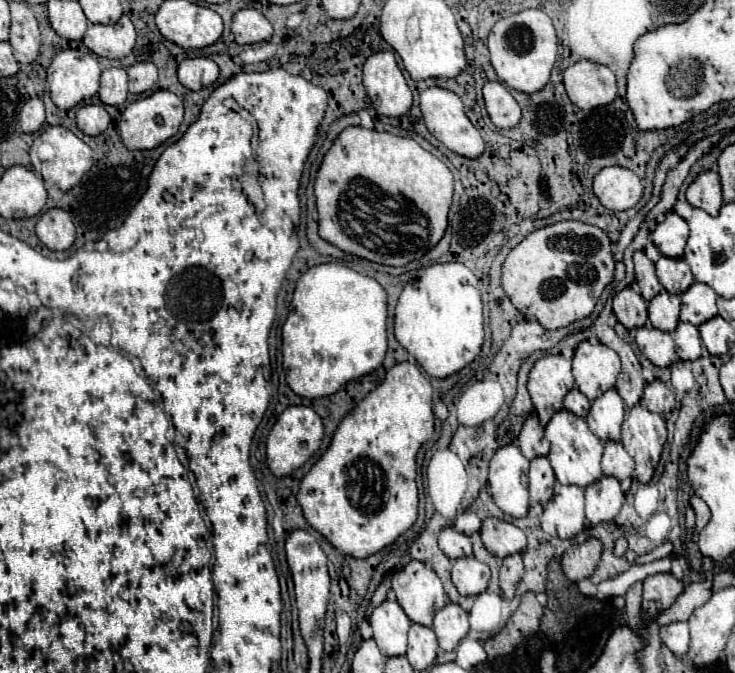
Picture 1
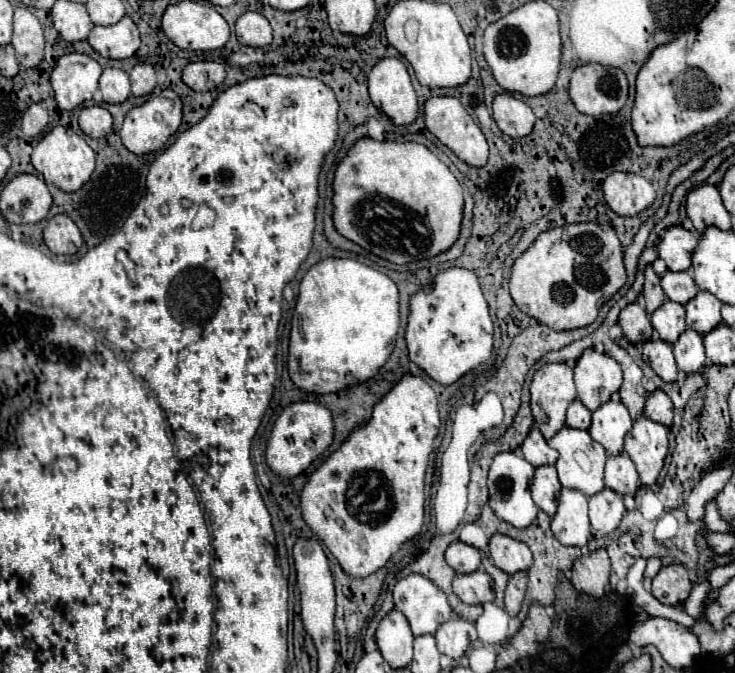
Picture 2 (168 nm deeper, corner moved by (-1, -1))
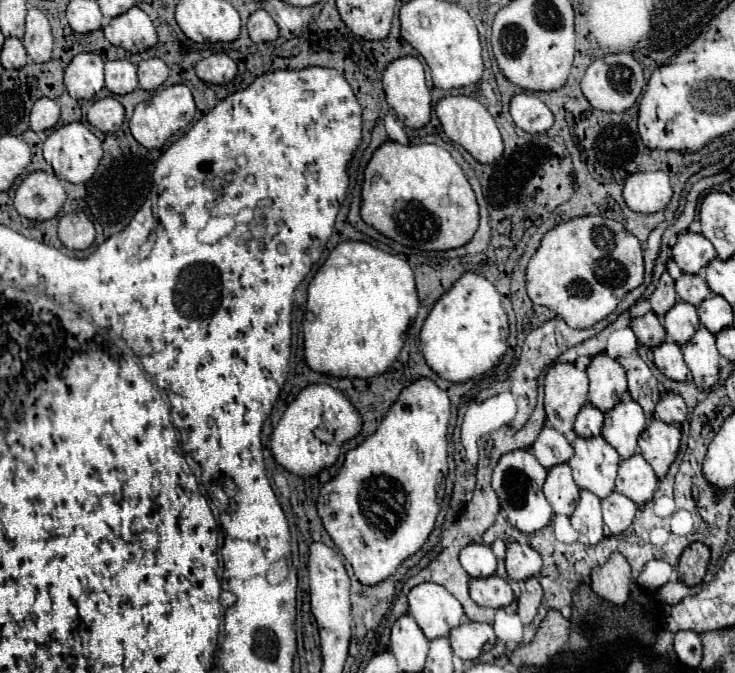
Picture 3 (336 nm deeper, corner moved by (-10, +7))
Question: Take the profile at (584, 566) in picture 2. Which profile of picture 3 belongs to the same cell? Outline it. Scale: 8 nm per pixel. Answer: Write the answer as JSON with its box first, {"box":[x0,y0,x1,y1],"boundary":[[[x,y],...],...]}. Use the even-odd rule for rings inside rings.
{"box":[592,554,630,606],"boundary":[[[612,554],[604,566],[592,570],[592,590],[612,602],[622,606],[630,596],[630,564],[622,554]]]}

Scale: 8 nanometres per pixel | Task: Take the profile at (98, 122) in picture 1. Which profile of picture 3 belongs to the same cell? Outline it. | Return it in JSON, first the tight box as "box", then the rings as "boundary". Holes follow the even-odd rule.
{"box":[86,98,124,132],"boundary":[[[116,98],[94,100],[86,120],[100,132],[118,132],[124,122],[124,106]]]}

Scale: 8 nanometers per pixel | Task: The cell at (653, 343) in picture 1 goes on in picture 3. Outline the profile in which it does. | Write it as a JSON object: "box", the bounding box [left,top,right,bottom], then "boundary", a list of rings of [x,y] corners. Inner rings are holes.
{"box":[654,342,688,382],"boundary":[[[662,342],[656,346],[654,352],[654,364],[656,368],[674,382],[686,382],[688,380],[688,368],[682,358],[682,350],[676,342]]]}

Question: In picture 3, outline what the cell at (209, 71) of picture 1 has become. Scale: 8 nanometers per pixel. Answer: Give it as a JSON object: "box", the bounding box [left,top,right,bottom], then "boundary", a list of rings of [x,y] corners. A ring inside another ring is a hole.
{"box":[196,54,236,84],"boundary":[[[212,54],[196,64],[196,74],[208,84],[226,84],[236,76],[236,62],[226,54]]]}

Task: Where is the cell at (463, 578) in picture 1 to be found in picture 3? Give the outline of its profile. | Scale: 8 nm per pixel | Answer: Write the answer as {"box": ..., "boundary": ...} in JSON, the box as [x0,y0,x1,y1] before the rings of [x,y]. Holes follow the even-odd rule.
{"box":[470,576,514,608],"boundary":[[[500,576],[488,578],[472,578],[470,580],[470,596],[482,608],[504,608],[514,602],[514,592],[506,580]]]}

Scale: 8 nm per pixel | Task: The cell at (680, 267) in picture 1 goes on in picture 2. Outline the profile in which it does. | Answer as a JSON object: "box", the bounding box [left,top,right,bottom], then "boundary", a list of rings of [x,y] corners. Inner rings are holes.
{"box":[661,270,697,304],"boundary":[[[667,270],[661,276],[661,286],[663,286],[663,292],[667,294],[667,298],[673,302],[679,302],[679,304],[689,302],[697,294],[697,286],[691,278],[691,272],[687,272],[687,270],[685,272]]]}

